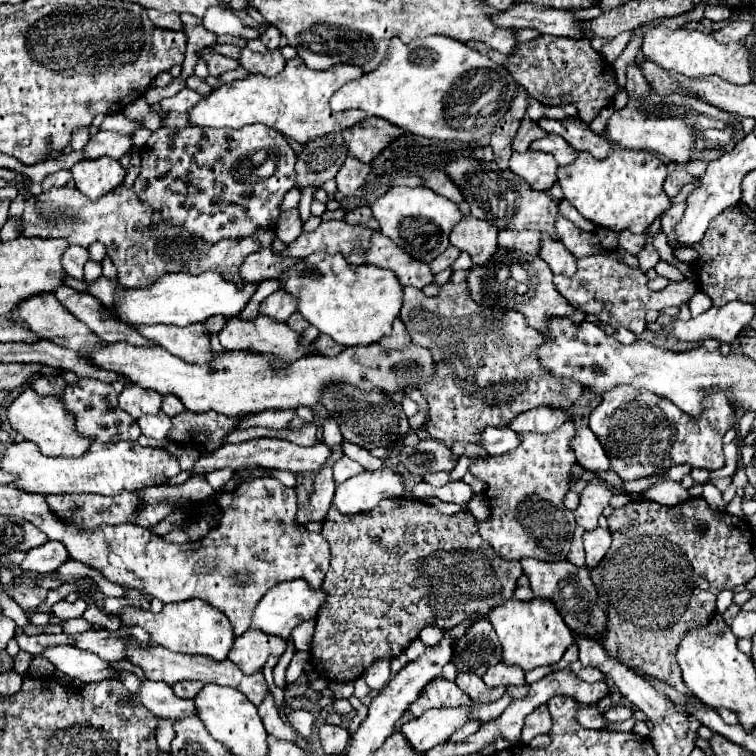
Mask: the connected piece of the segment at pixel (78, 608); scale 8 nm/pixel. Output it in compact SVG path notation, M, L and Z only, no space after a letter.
M83 598L70 603L65 599L57 602L52 607L52 614L63 619L73 619L80 618L83 616L85 609L88 604L85 602Z

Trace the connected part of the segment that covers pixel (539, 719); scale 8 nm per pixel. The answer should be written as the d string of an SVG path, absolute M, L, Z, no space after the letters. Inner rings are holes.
M538 706L530 716L526 716L526 724L522 728L522 742L528 744L538 734L548 734L552 728L552 718L548 714L548 706Z

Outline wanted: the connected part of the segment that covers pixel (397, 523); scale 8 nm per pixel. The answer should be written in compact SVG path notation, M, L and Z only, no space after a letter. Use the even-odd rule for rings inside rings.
M390 498L390 500L382 500L374 510L370 512L362 512L358 516L342 516L342 512L338 512L334 506L328 510L322 532L324 540L330 544L330 552L332 552L332 560L330 560L330 570L324 578L322 588L326 590L328 598L326 604L320 608L318 618L316 618L316 630L314 630L314 640L312 640L312 648L310 648L310 658L312 658L312 666L314 670L324 676L330 682L354 682L352 678L360 678L364 674L364 670L380 658L396 658L400 656L408 644L412 640L418 638L418 632L430 624L430 626L438 626L442 630L450 630L456 624L460 624L462 620L466 620L472 614L480 614L486 616L492 608L504 604L506 600L510 600L514 596L514 588L516 588L516 580L522 576L522 566L520 562L508 562L502 560L490 544L486 544L486 540L480 538L478 532L478 524L474 520L474 516L470 512L460 512L456 516L444 516L440 514L434 506L422 502L422 500L414 500L414 498Z

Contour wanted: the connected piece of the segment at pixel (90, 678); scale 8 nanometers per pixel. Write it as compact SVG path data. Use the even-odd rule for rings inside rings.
M54 646L46 648L42 654L50 660L60 672L70 678L80 678L82 682L100 682L106 678L118 678L118 670L112 668L110 662L94 656L92 652L82 652L74 646Z

